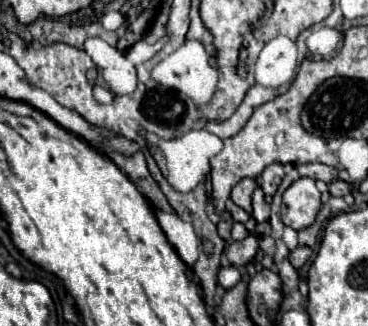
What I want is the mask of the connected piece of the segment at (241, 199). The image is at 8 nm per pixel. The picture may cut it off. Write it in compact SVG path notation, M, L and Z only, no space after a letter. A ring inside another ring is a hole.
M243 178L231 192L231 200L243 208L247 214L251 214L251 196L253 196L253 190L255 190L255 180L251 178Z

